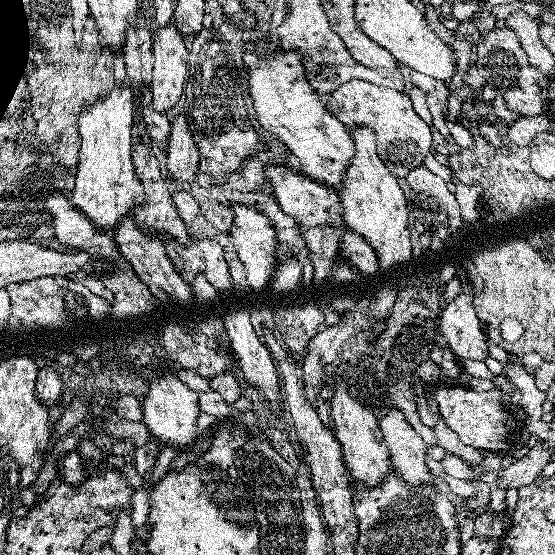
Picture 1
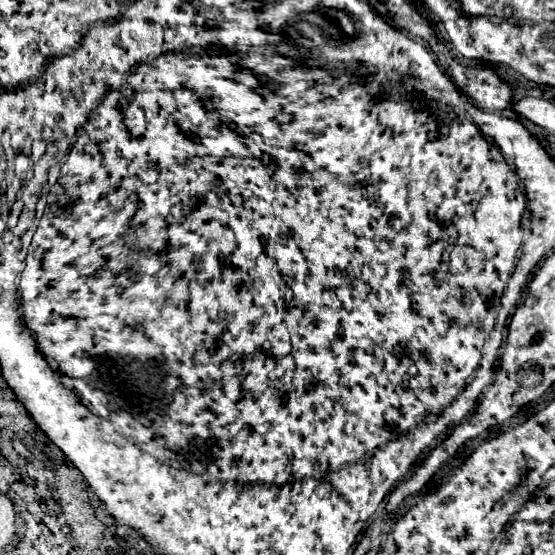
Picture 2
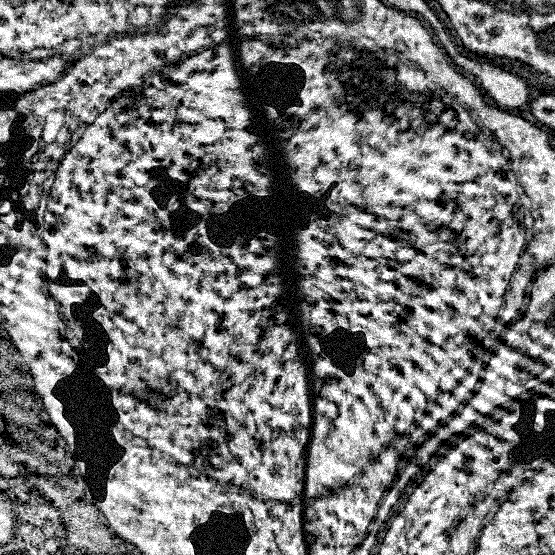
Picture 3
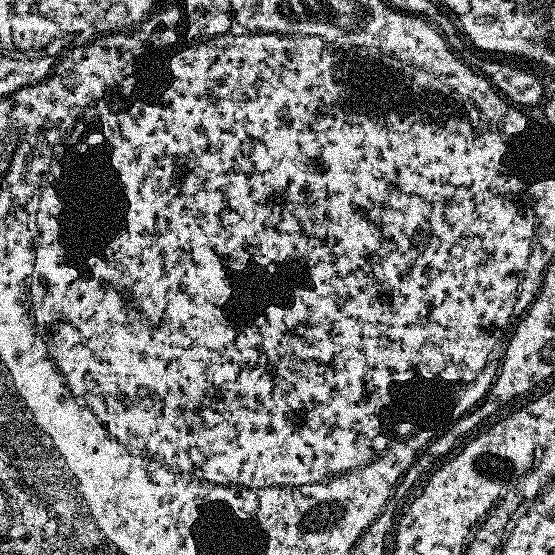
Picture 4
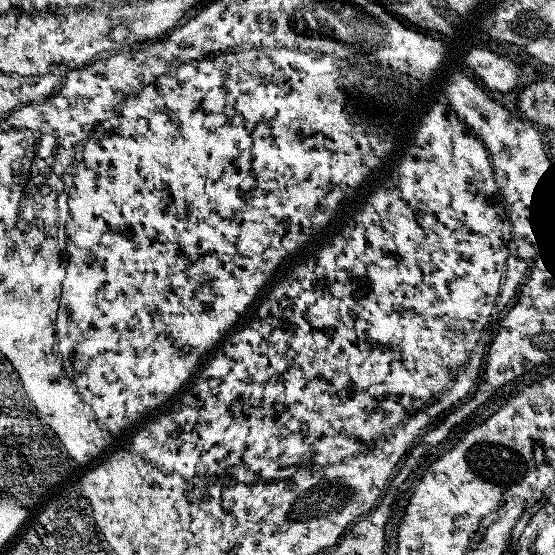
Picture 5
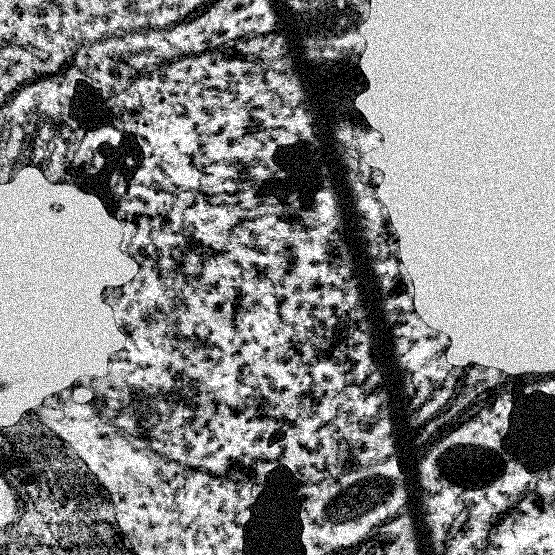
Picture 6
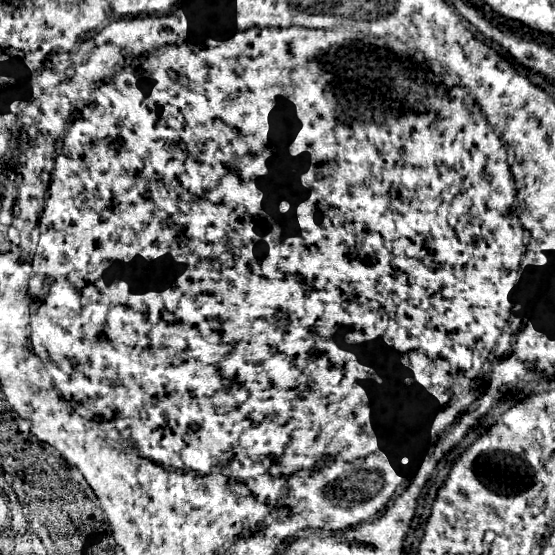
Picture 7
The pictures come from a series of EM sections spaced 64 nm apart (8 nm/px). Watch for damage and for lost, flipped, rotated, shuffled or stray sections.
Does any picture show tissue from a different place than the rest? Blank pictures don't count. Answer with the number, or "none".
1

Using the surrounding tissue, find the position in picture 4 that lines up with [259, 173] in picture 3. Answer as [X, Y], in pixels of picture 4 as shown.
[224, 177]

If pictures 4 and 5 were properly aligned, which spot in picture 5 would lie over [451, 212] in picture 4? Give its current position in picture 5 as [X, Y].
[421, 201]

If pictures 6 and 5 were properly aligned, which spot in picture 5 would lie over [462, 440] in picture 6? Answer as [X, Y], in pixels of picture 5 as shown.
[487, 434]

